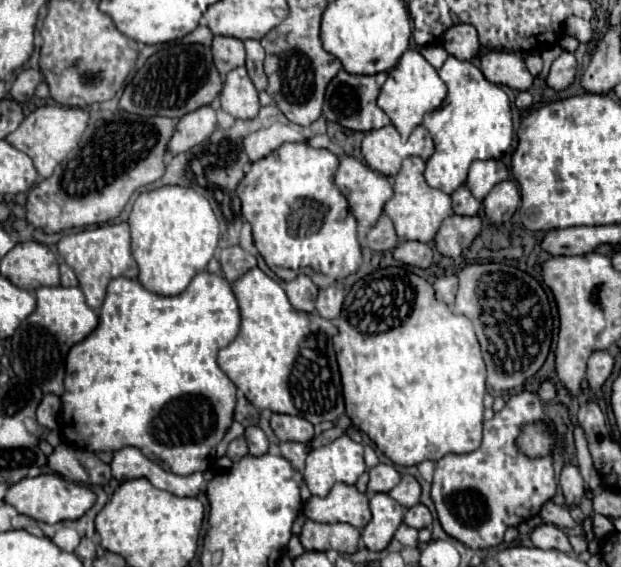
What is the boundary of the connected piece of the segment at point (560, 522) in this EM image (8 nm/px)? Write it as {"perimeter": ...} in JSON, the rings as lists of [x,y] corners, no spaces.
{"perimeter":[[[546,502],[546,504],[542,506],[542,510],[540,510],[540,516],[542,516],[544,522],[548,522],[548,524],[552,522],[552,524],[556,524],[556,526],[560,526],[560,528],[574,528],[574,526],[576,526],[576,522],[572,520],[568,508],[558,506],[558,504],[554,504],[554,502]]]}

